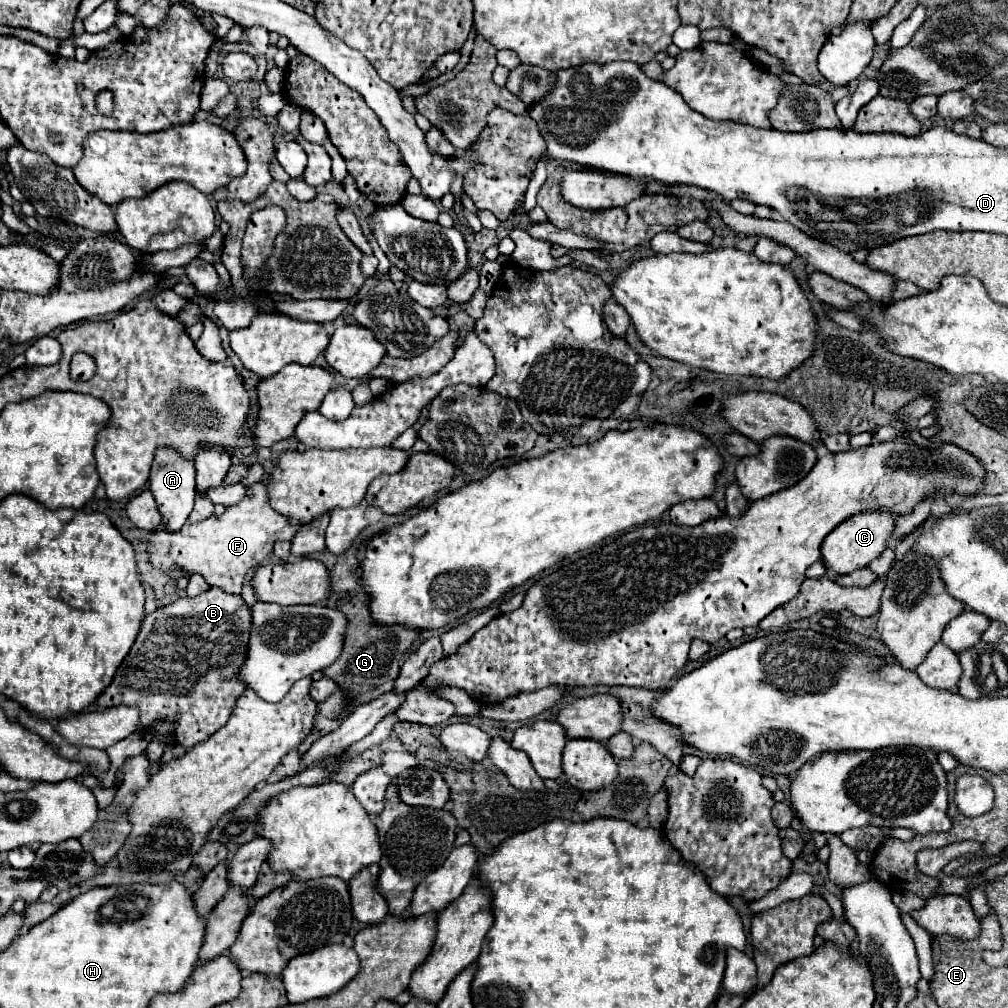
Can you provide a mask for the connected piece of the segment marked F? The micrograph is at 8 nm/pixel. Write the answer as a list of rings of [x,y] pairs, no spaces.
[[[253,483],[247,487],[245,497],[227,507],[221,515],[211,515],[205,521],[191,523],[187,521],[179,531],[169,533],[165,521],[161,521],[153,533],[145,537],[149,563],[161,571],[181,569],[187,575],[201,575],[209,585],[223,589],[225,593],[239,595],[243,589],[245,573],[261,565],[265,557],[271,555],[275,541],[291,541],[299,531],[299,525],[289,525],[287,517],[267,505],[265,483]]]

